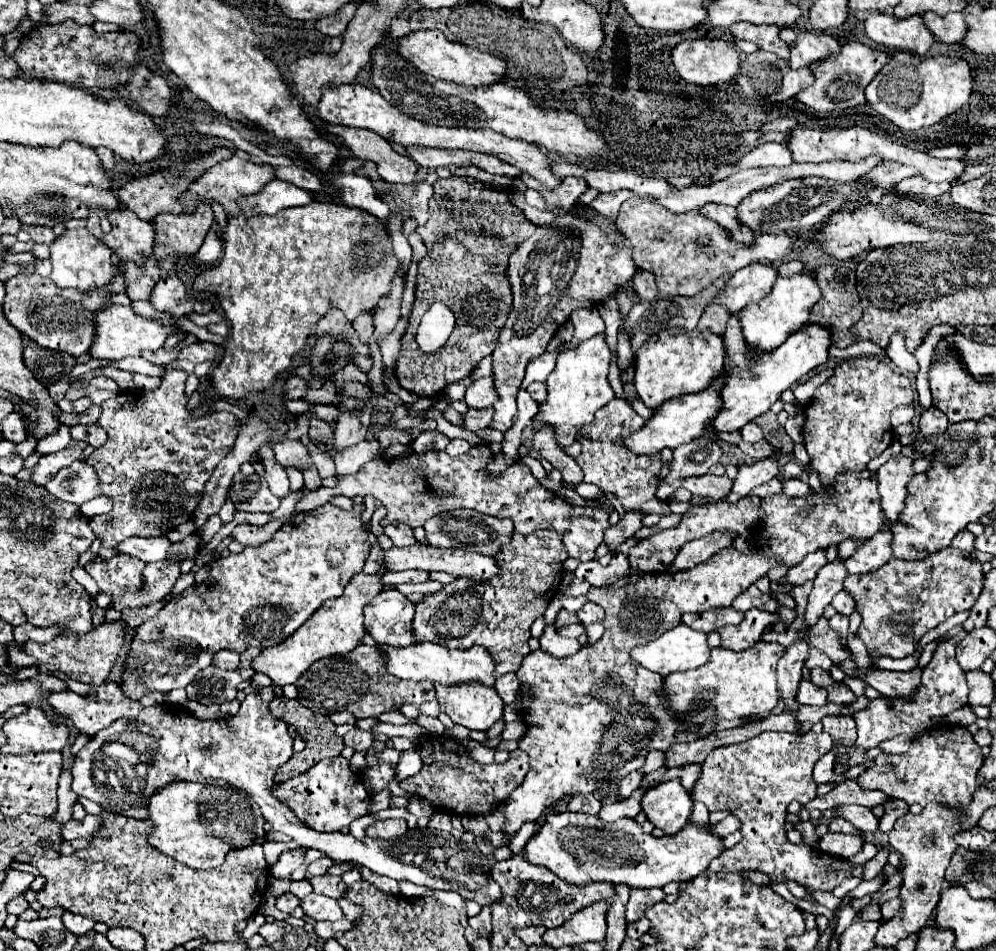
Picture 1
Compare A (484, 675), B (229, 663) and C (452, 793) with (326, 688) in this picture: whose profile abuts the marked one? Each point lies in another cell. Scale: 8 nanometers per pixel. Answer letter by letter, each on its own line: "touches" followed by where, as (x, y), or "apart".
A: touches (396, 675)
B: apart
C: apart

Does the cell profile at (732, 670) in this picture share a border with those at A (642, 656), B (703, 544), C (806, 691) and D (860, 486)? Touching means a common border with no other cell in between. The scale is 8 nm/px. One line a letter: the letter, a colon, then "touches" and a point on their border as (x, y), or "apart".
A: touches (691, 669)
B: apart
C: apart
D: touches (694, 724)

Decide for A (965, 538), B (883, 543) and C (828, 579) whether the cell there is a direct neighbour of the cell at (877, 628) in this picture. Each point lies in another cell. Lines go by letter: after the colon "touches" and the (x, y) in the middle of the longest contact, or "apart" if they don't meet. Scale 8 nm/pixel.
A: touches (961, 549)
B: touches (871, 571)
C: touches (843, 582)

